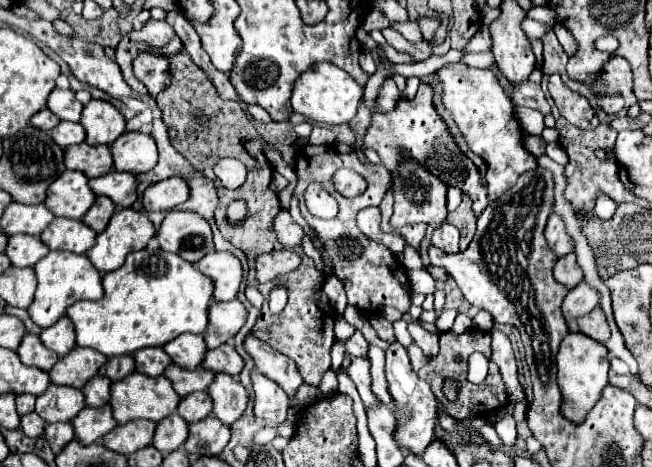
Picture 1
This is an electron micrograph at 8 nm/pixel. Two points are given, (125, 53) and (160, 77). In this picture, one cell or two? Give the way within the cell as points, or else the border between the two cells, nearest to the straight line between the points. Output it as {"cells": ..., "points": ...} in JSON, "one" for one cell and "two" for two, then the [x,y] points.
{"cells":"two","points":[[149,95],[146,85],[142,84],[134,76],[132,68],[134,58],[140,52],[145,51],[157,52],[158,54],[171,57]]}

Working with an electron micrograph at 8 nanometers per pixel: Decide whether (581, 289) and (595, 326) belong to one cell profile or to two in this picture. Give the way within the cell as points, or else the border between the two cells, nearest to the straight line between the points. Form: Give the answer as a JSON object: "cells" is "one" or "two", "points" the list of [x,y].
{"cells":"two","points":[[577,319],[581,318],[582,316],[586,316],[586,314],[592,312],[592,310],[594,310],[596,306],[600,305]]}

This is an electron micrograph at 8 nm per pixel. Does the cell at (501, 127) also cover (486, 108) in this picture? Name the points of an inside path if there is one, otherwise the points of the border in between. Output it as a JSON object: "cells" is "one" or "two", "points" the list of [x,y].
{"cells":"one","points":[[498,115]]}

